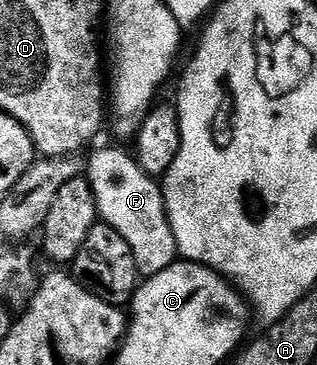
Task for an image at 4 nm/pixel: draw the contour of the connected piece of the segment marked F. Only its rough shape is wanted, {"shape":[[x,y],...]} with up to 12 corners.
{"shape":[[119,147],[87,159],[99,219],[146,277],[176,262],[162,186]]}

